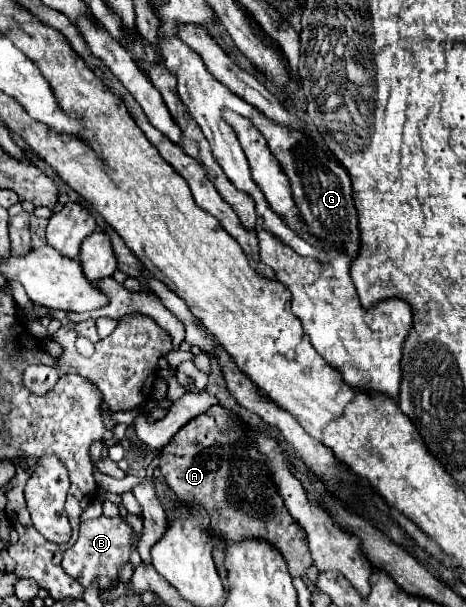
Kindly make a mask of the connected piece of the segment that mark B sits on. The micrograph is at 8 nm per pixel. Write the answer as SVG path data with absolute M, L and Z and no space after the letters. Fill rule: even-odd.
M99 516L99 518L87 520L81 524L77 542L63 554L61 566L83 588L97 586L97 588L105 590L119 580L119 570L123 568L123 564L129 562L131 550L137 548L139 538L141 538L141 532L135 534L133 528L121 520L121 516L115 516L115 518Z

